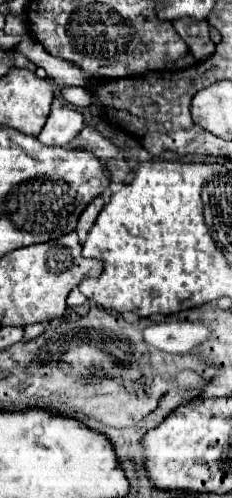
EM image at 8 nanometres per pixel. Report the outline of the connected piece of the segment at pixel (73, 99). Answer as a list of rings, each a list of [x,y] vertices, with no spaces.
[[[75,87],[75,89],[59,89],[59,93],[63,95],[63,99],[75,107],[89,107],[93,103],[91,95],[83,89],[83,87]]]

